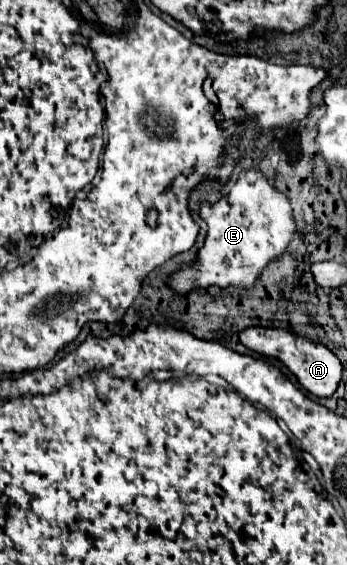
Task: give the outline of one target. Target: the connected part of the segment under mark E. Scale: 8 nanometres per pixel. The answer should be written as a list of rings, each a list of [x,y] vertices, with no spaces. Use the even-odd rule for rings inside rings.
[[[258,170],[242,172],[230,194],[214,206],[204,204],[200,216],[208,224],[208,236],[192,266],[182,266],[172,276],[172,288],[184,296],[192,288],[240,286],[250,288],[270,260],[280,256],[296,234],[290,200],[280,194]]]

